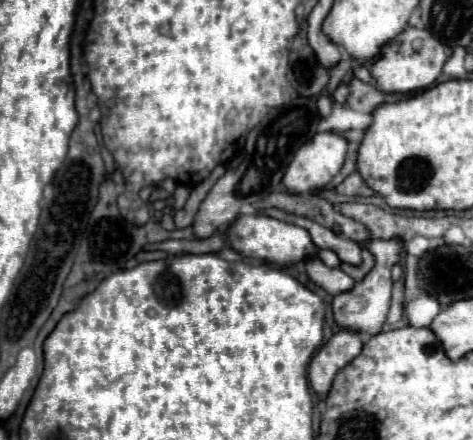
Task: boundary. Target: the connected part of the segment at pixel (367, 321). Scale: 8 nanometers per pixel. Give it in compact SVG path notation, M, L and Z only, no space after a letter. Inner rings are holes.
M370 240L364 244L376 258L376 266L368 272L368 276L354 284L352 290L342 292L334 296L332 310L334 310L334 320L340 328L350 330L350 332L366 332L370 336L382 332L382 324L386 320L388 308L390 308L390 294L392 294L392 278L390 278L390 268L398 262L400 254L400 240Z

